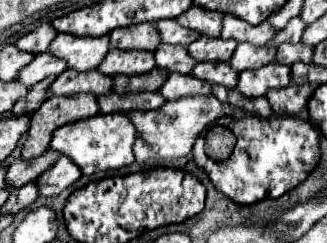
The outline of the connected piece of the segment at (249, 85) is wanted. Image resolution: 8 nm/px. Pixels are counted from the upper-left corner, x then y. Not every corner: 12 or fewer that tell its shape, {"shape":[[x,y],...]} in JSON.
{"shape":[[283,63],[241,71],[237,91],[261,97],[291,83]]}

